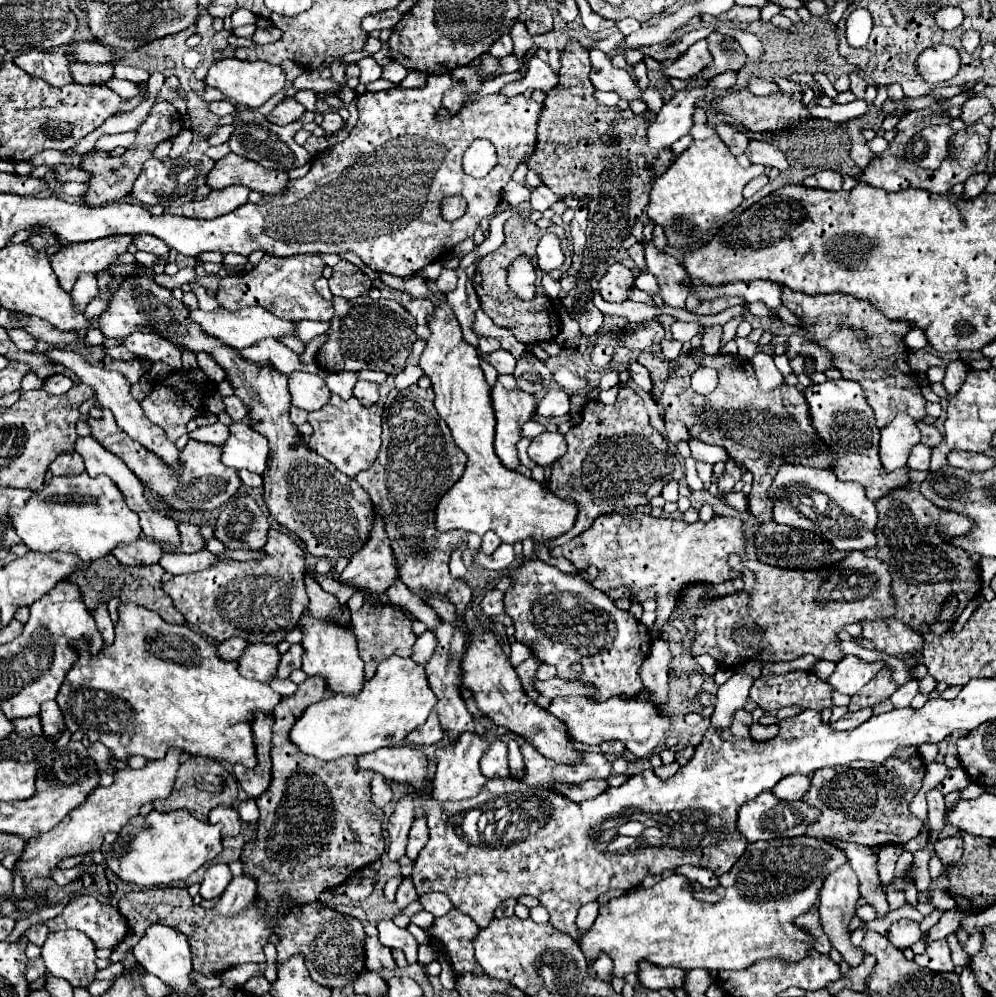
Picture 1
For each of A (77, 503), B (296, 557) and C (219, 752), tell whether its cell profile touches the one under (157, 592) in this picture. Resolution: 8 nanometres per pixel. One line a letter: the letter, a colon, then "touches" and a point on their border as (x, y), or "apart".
A: touches (102, 557)
B: touches (174, 604)
C: touches (155, 611)

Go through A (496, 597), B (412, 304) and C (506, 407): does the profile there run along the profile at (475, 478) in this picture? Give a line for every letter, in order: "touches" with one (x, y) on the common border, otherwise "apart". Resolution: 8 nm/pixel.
A: apart
B: touches (427, 323)
C: touches (494, 434)

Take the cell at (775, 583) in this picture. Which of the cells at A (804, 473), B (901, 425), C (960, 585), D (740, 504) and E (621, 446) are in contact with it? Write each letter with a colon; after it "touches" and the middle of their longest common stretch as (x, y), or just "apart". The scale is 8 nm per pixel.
A: touches (857, 550)
B: apart
C: touches (891, 577)
D: apart
E: apart

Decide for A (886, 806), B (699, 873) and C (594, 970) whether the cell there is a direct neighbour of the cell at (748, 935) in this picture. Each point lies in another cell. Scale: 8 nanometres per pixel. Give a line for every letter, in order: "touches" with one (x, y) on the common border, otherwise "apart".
A: touches (818, 839)
B: touches (682, 875)
C: touches (609, 958)

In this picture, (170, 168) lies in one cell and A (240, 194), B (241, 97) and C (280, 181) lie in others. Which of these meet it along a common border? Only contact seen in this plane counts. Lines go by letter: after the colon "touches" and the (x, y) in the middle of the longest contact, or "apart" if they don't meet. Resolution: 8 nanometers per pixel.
A: touches (179, 205)
B: apart
C: touches (208, 172)

